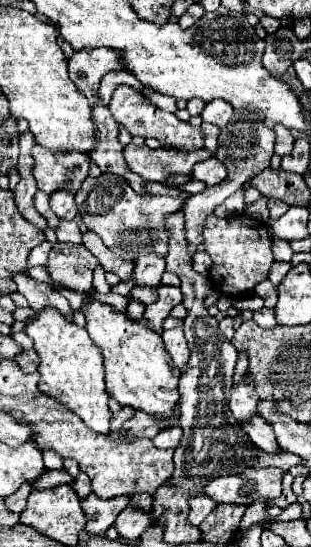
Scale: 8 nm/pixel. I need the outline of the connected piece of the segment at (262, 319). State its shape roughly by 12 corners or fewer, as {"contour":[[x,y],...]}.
{"contour":[[261,308],[253,314],[253,320],[261,328],[275,328],[275,312]]}

